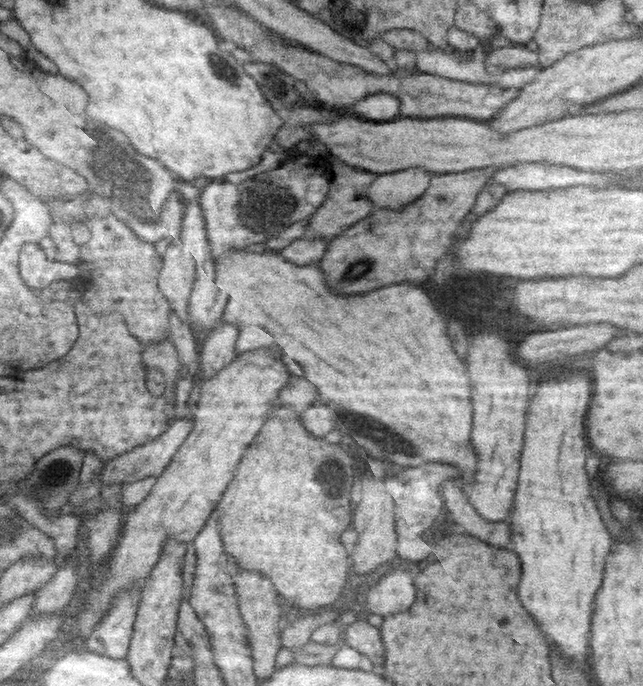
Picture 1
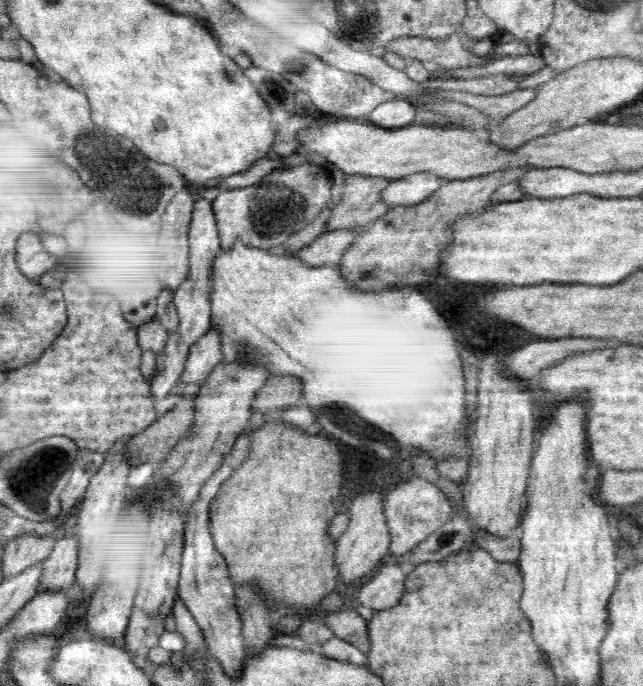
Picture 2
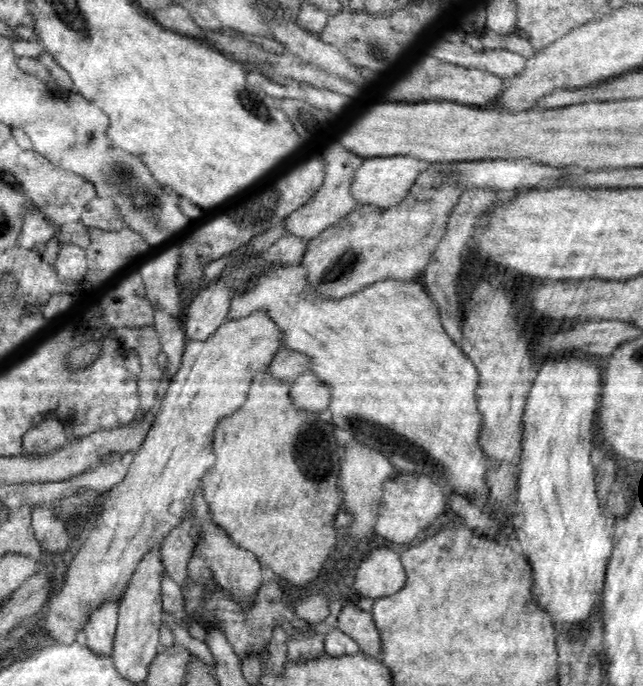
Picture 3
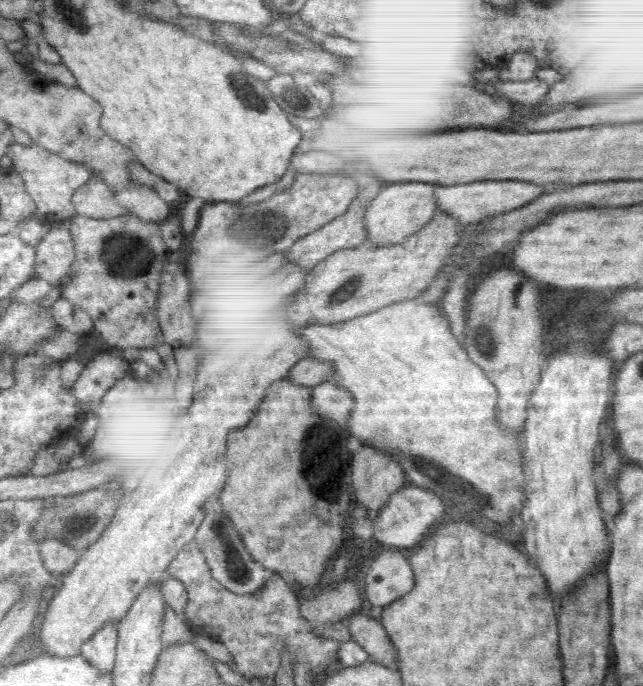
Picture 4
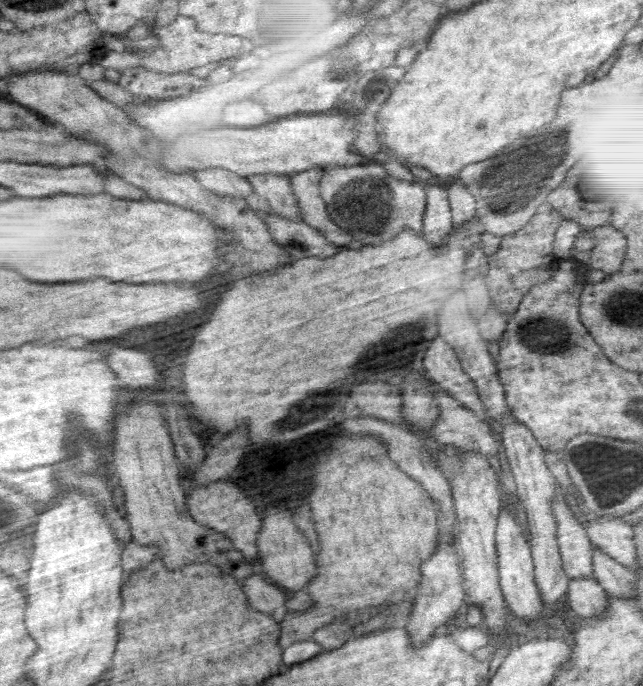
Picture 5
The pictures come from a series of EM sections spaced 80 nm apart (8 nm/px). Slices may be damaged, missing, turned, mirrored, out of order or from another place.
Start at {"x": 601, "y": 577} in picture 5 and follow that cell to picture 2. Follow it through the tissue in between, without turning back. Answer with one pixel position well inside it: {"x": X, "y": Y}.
{"x": 11, "y": 597}

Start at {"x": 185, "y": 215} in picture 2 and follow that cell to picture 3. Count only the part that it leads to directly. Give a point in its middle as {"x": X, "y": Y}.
{"x": 158, "y": 267}

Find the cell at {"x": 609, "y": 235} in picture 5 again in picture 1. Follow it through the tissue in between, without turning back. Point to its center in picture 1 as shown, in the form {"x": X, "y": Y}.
{"x": 37, "y": 271}

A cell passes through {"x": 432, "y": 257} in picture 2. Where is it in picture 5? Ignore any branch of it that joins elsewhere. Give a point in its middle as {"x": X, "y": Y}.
{"x": 133, "y": 155}

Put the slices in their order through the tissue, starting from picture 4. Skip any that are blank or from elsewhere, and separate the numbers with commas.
4, 3, 1, 2, 5

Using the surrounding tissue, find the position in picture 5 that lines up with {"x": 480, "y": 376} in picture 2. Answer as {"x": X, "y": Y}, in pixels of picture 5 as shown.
{"x": 162, "y": 376}

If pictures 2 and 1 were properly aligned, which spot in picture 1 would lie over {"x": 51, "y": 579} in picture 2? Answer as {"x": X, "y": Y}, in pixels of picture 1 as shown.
{"x": 58, "y": 587}

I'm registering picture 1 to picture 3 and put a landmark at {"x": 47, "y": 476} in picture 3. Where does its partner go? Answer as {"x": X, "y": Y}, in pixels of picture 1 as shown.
{"x": 65, "y": 498}

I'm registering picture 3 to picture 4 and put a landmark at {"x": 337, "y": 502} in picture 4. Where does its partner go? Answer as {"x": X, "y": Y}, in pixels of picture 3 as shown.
{"x": 328, "y": 491}

